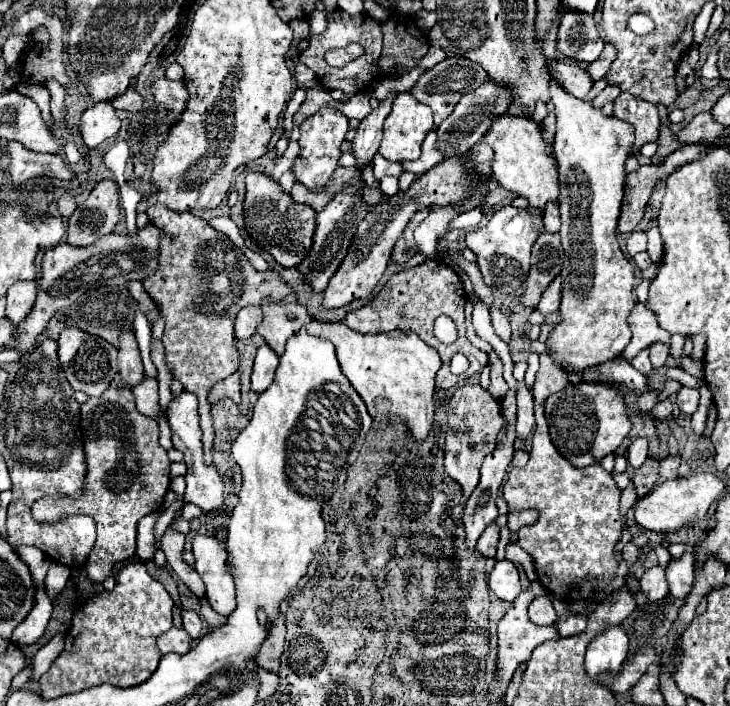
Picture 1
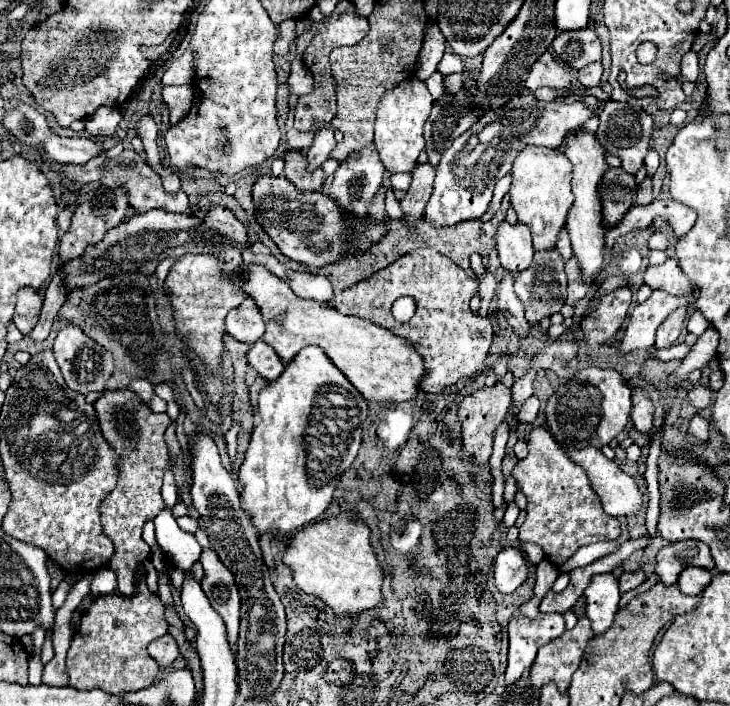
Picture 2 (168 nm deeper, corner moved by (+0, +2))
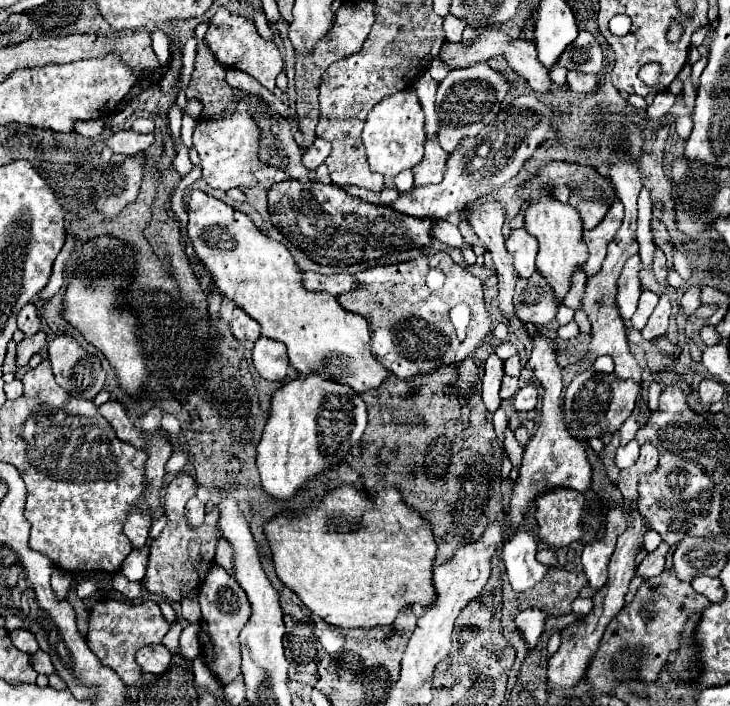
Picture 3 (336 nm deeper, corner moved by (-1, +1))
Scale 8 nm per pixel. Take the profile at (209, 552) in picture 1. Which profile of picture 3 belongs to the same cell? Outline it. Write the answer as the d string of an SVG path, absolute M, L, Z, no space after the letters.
M215 565L199 591L201 605L201 629L199 643L203 645L203 661L221 685L231 683L241 675L241 643L239 633L251 617L251 603L241 585L219 565Z

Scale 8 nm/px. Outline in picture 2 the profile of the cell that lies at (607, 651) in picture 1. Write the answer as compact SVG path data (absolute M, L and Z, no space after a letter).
M598 574L592 578L584 594L586 616L592 622L592 632L594 636L600 636L614 624L614 614L620 602L618 578L614 574Z

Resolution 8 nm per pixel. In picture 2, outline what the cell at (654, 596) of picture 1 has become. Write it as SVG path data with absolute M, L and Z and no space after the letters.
M680 540L664 546L656 556L654 574L662 584L676 584L678 574L688 566L714 568L714 560L710 556L710 548L700 540Z

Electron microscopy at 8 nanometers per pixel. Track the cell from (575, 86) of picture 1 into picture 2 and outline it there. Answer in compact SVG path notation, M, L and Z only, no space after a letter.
M546 52L544 56L540 56L540 60L536 60L536 64L530 70L530 78L526 80L526 88L530 92L538 90L538 88L572 88L572 76L566 68L562 68L554 56L550 52Z

